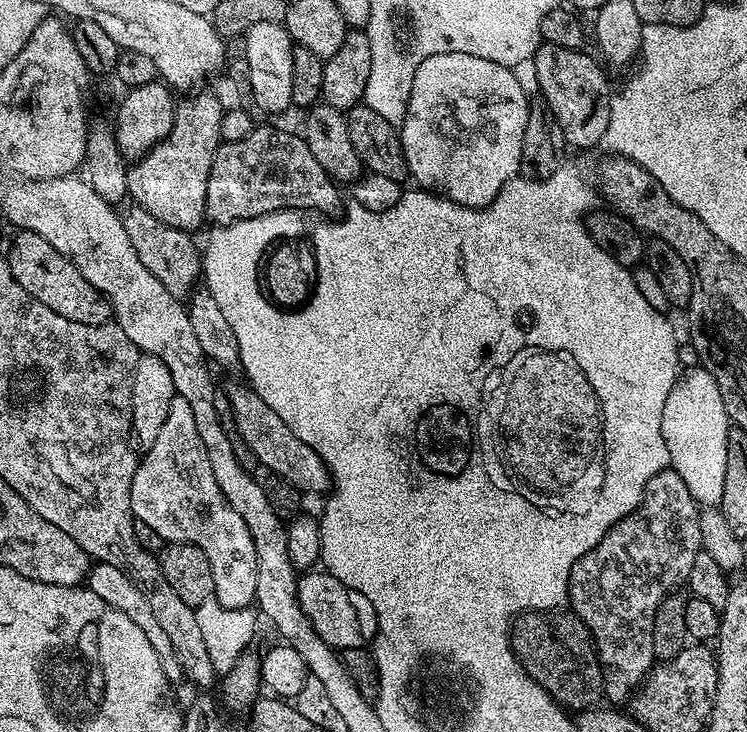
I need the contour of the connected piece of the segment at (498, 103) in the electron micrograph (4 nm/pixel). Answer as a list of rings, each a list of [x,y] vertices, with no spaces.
[[[457,52],[434,54],[430,58],[426,58],[418,66],[418,70],[414,70],[414,78],[408,95],[406,118],[398,128],[402,150],[408,166],[408,176],[411,179],[416,179],[420,183],[417,185],[421,189],[431,190],[433,193],[443,196],[445,200],[452,200],[464,208],[485,208],[487,204],[494,202],[494,198],[498,198],[502,186],[506,186],[506,182],[513,180],[521,171],[522,134],[526,134],[526,118],[528,117],[529,107],[530,97],[519,86],[513,69],[504,64],[490,62],[486,58],[474,58],[474,54],[458,54]]]

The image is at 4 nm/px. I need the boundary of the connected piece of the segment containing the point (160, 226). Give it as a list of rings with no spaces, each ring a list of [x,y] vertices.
[[[129,203],[127,207],[128,209],[124,208],[120,212],[120,221],[122,226],[126,226],[130,246],[134,246],[134,251],[138,253],[142,266],[146,266],[146,270],[150,270],[150,274],[154,274],[158,278],[158,282],[162,282],[162,286],[166,286],[166,290],[170,290],[172,296],[187,297],[197,287],[202,276],[202,252],[198,244],[196,248],[195,242],[192,241],[193,237],[189,233],[178,230],[174,226],[166,226],[164,222],[158,222],[158,218],[154,218],[154,214],[150,214],[150,210],[142,210],[142,206],[133,203]]]

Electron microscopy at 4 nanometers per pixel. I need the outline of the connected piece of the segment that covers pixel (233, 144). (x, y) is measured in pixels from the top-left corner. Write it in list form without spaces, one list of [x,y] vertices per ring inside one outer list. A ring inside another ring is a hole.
[[[256,126],[246,138],[238,141],[226,141],[221,143],[214,154],[214,162],[210,166],[210,178],[206,182],[206,206],[204,207],[205,217],[209,221],[213,220],[213,225],[227,226],[236,223],[237,220],[249,220],[250,218],[258,218],[263,216],[265,212],[282,212],[285,210],[299,210],[305,214],[311,212],[328,212],[324,214],[332,214],[336,207],[340,204],[340,192],[337,181],[333,180],[330,174],[326,174],[326,170],[322,170],[322,166],[318,166],[318,158],[314,158],[314,154],[310,154],[310,146],[304,141],[303,135],[292,132],[283,132],[280,128],[262,128]]]

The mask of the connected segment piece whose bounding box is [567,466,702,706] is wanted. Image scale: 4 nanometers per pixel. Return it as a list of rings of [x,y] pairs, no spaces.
[[[664,468],[650,482],[646,482],[644,501],[626,518],[622,518],[610,531],[570,570],[568,599],[571,611],[590,630],[596,643],[600,669],[604,672],[604,696],[612,706],[631,701],[634,693],[648,679],[654,668],[654,618],[658,606],[672,592],[687,585],[690,566],[702,551],[699,532],[701,509],[686,490],[686,482],[671,468]]]

